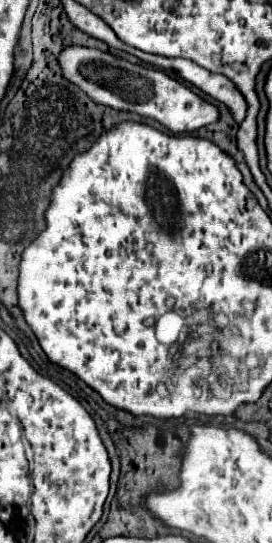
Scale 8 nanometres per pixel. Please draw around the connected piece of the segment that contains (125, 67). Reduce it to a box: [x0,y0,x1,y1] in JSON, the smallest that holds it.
[58,45,220,133]

